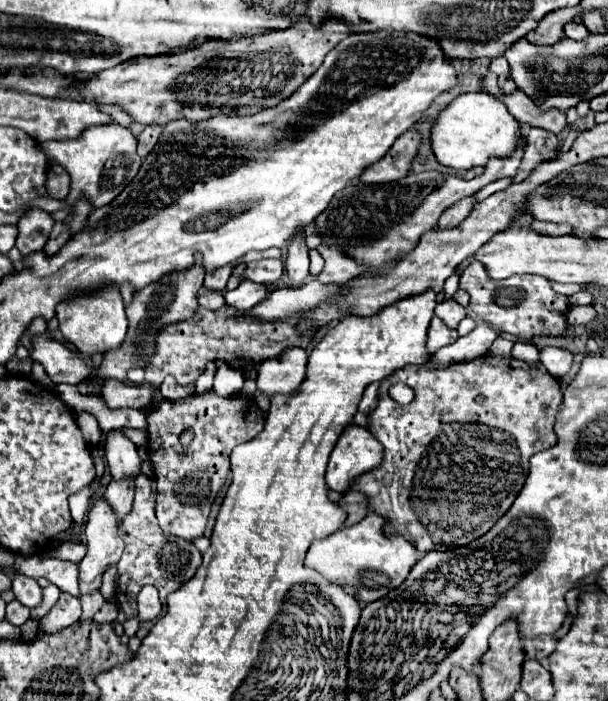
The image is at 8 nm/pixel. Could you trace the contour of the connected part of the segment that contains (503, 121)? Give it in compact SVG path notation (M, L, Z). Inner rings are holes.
M466 92L454 98L430 130L430 144L438 164L454 170L468 170L472 166L484 166L490 156L510 156L518 146L520 124L508 114L508 108L486 92Z

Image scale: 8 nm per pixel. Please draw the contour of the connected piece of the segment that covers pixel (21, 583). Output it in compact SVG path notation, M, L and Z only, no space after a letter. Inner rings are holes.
M18 574L18 576L12 580L12 590L14 590L16 598L18 598L24 606L28 606L28 608L38 606L40 600L42 600L42 588L38 586L38 582L32 580L32 578L26 578L26 576L22 576L22 574Z

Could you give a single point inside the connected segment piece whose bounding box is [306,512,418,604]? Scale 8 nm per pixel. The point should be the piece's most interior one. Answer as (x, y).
(368, 563)

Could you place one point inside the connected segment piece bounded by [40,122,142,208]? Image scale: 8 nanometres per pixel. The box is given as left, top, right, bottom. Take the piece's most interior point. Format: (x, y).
(102, 162)

